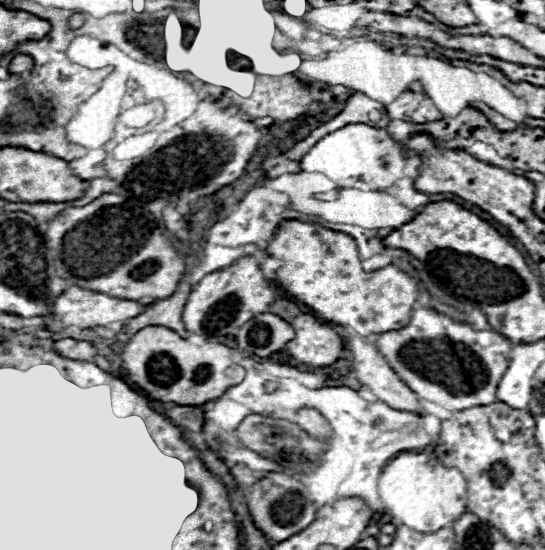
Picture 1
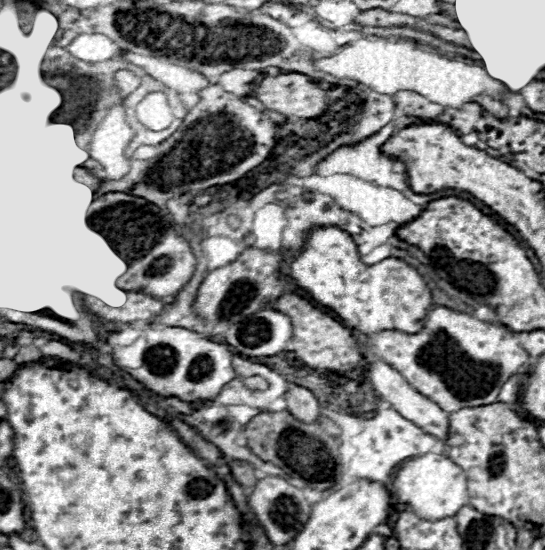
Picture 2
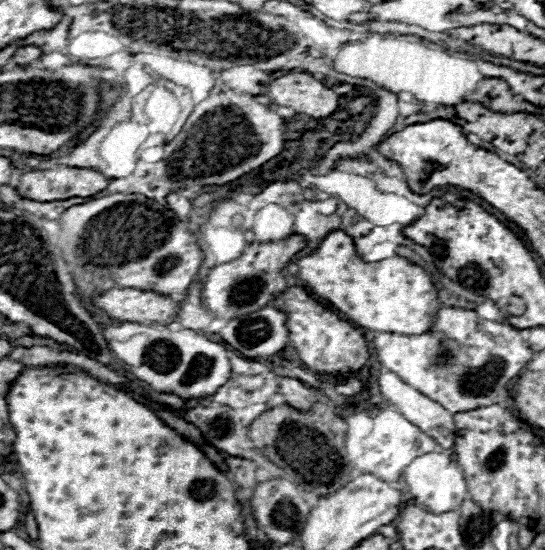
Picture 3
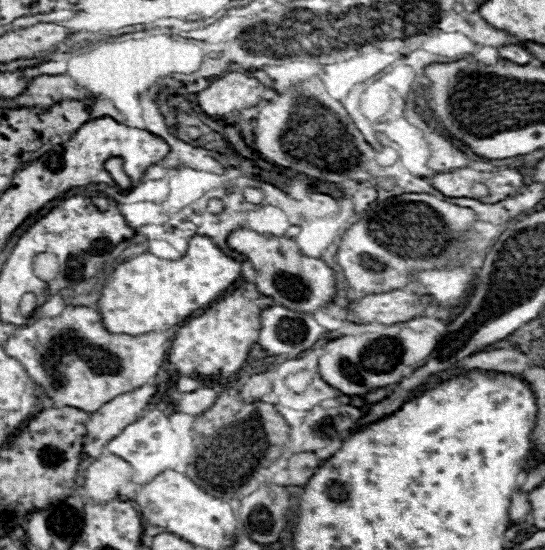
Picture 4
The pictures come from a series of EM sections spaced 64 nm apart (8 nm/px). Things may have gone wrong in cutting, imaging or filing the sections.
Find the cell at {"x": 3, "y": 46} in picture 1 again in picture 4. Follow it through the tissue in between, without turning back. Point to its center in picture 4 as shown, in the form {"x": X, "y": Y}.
{"x": 544, "y": 11}

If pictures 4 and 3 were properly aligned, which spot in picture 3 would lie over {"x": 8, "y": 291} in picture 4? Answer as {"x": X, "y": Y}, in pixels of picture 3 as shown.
{"x": 536, "y": 291}

